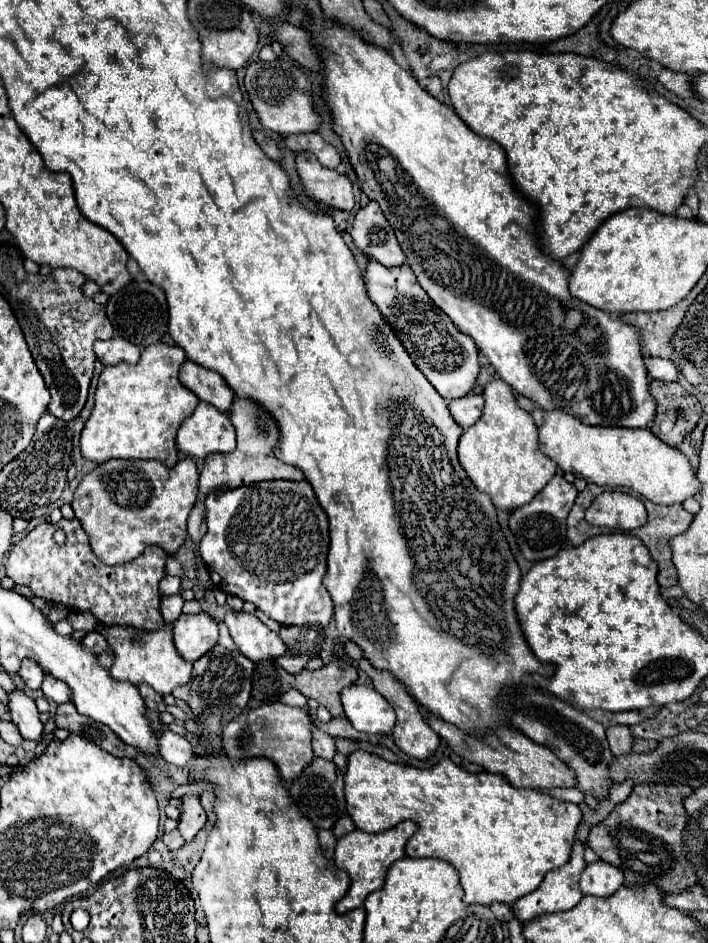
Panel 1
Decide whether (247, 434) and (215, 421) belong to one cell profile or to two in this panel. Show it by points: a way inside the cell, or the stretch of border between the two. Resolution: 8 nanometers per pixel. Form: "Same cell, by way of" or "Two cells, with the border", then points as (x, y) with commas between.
Two cells, with the border (205, 460), (212, 453), (228, 454), (232, 453), (236, 448), (236, 430), (228, 414)

